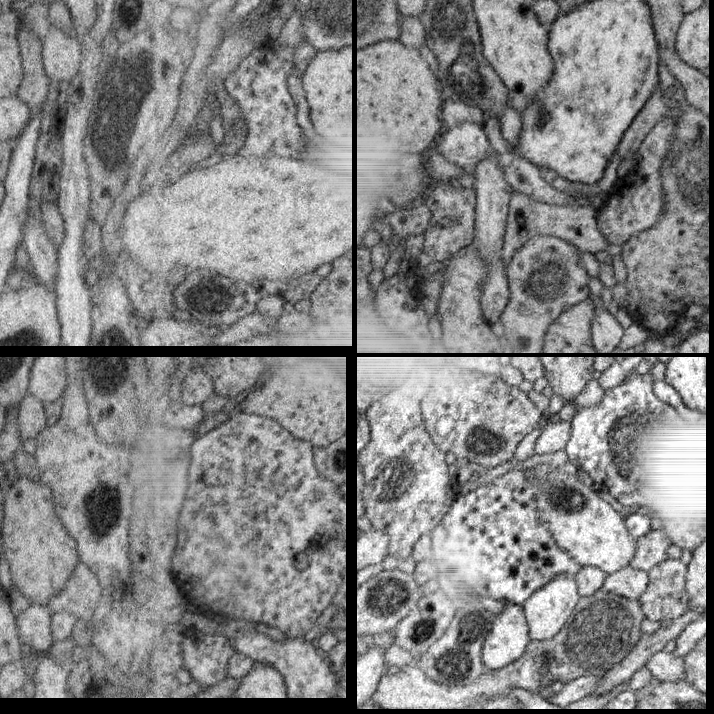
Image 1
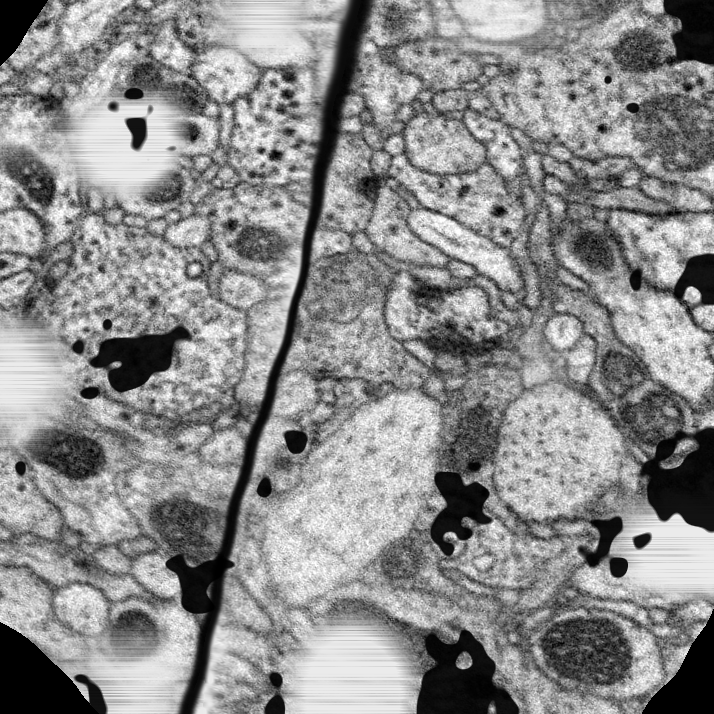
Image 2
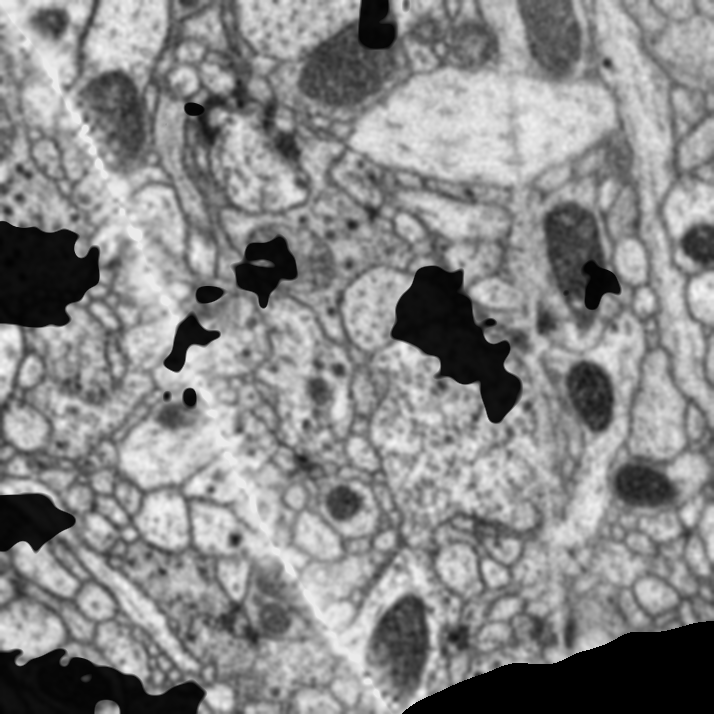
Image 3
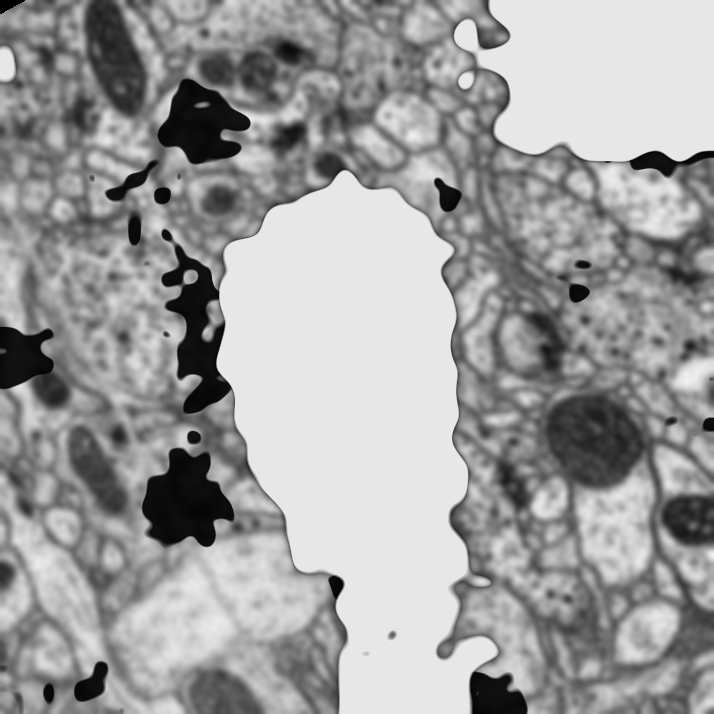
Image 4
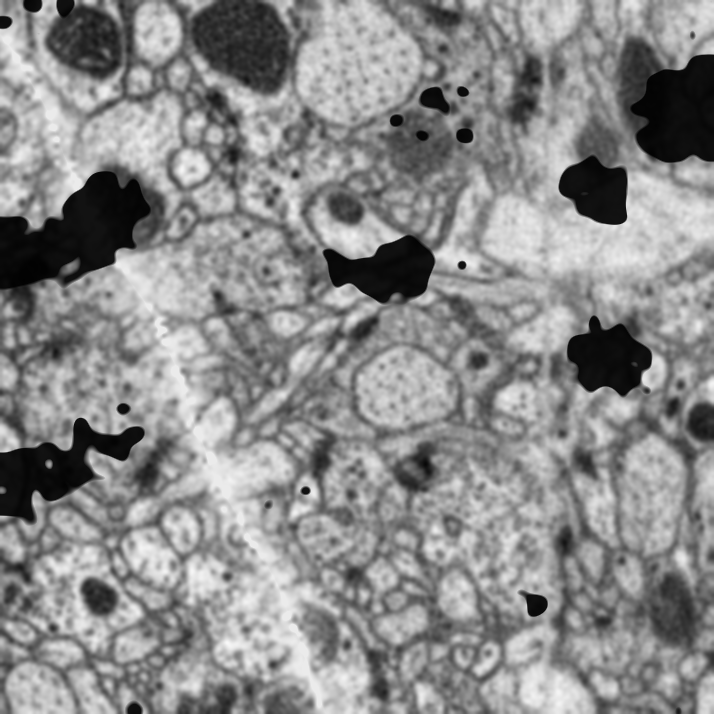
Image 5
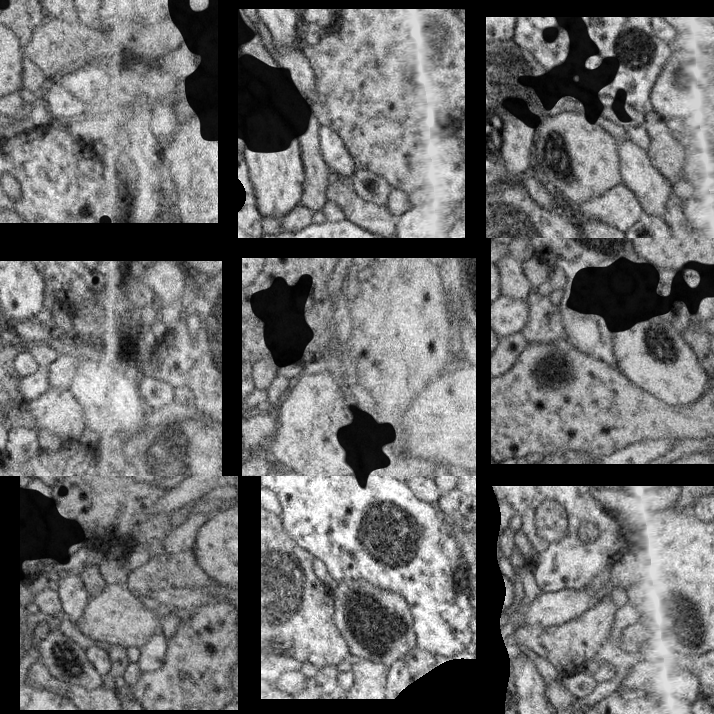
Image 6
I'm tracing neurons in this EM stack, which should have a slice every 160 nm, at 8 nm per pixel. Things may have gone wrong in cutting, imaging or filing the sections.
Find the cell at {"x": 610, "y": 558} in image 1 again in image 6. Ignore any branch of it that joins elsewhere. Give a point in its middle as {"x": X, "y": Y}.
{"x": 118, "y": 616}

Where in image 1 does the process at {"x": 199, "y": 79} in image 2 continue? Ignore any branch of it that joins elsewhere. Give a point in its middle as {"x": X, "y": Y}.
{"x": 508, "y": 636}

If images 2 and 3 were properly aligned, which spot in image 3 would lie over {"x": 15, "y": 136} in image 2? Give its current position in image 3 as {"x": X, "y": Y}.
{"x": 384, "y": 650}

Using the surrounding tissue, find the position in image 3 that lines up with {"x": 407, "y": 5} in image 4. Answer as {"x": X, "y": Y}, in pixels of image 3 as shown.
{"x": 116, "y": 618}

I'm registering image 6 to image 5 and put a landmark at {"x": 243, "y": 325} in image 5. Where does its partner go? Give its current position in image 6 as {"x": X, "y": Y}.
{"x": 92, "y": 479}

